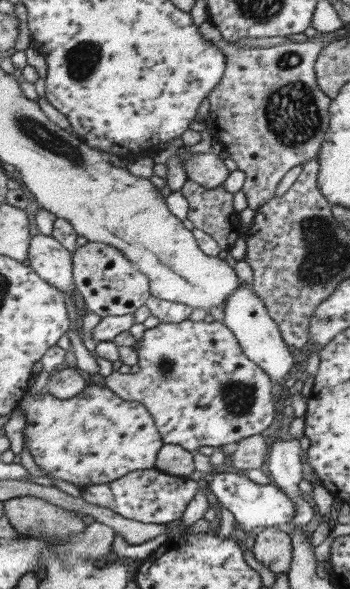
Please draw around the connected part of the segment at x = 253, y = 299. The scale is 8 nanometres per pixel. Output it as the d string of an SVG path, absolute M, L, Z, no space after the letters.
M245 258L235 262L234 271L240 281L235 292L223 304L224 326L228 327L238 339L240 348L243 350L242 354L256 363L264 374L272 377L273 395L283 399L289 394L287 392L287 395L283 395L282 389L277 386L277 381L292 374L292 354L286 349L287 344L283 341L276 323L268 316L261 298L258 298L251 288L252 271Z

